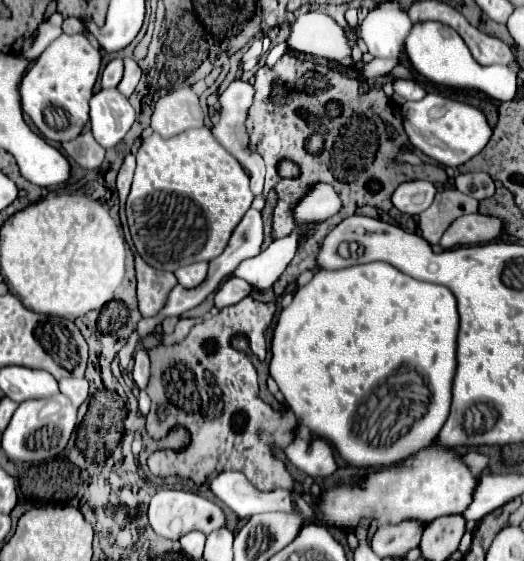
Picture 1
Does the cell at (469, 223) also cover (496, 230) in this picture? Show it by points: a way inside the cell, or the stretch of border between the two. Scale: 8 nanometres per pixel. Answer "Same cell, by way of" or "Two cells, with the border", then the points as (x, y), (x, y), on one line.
Same cell, by way of (483, 229)

